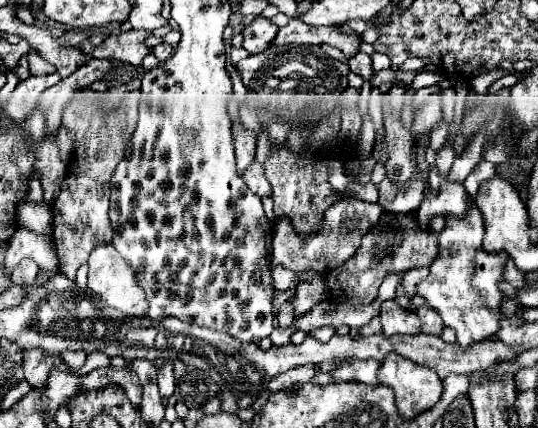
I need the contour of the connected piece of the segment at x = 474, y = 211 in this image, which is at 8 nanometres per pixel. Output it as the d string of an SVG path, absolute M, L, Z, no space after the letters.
M472 203L466 217L446 217L446 227L438 235L440 253L430 265L430 275L418 283L416 291L428 305L440 313L446 327L456 331L458 343L466 349L472 343L484 341L498 331L500 323L500 299L498 281L504 275L506 253L486 253L482 249L484 239L484 219L478 207Z

